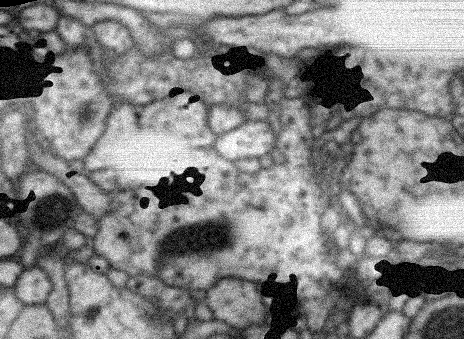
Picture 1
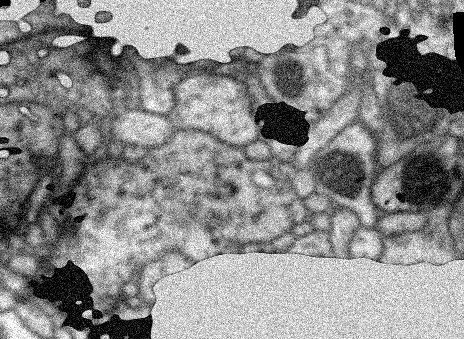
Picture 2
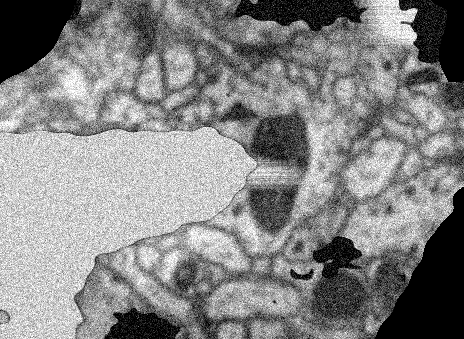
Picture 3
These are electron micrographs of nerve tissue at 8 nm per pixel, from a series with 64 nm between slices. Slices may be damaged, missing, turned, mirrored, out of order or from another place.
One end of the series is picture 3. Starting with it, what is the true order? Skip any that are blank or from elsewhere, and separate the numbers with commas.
3, 1, 2

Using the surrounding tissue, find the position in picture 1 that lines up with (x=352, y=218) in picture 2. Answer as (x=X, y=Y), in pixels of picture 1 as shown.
(x=43, y=259)

